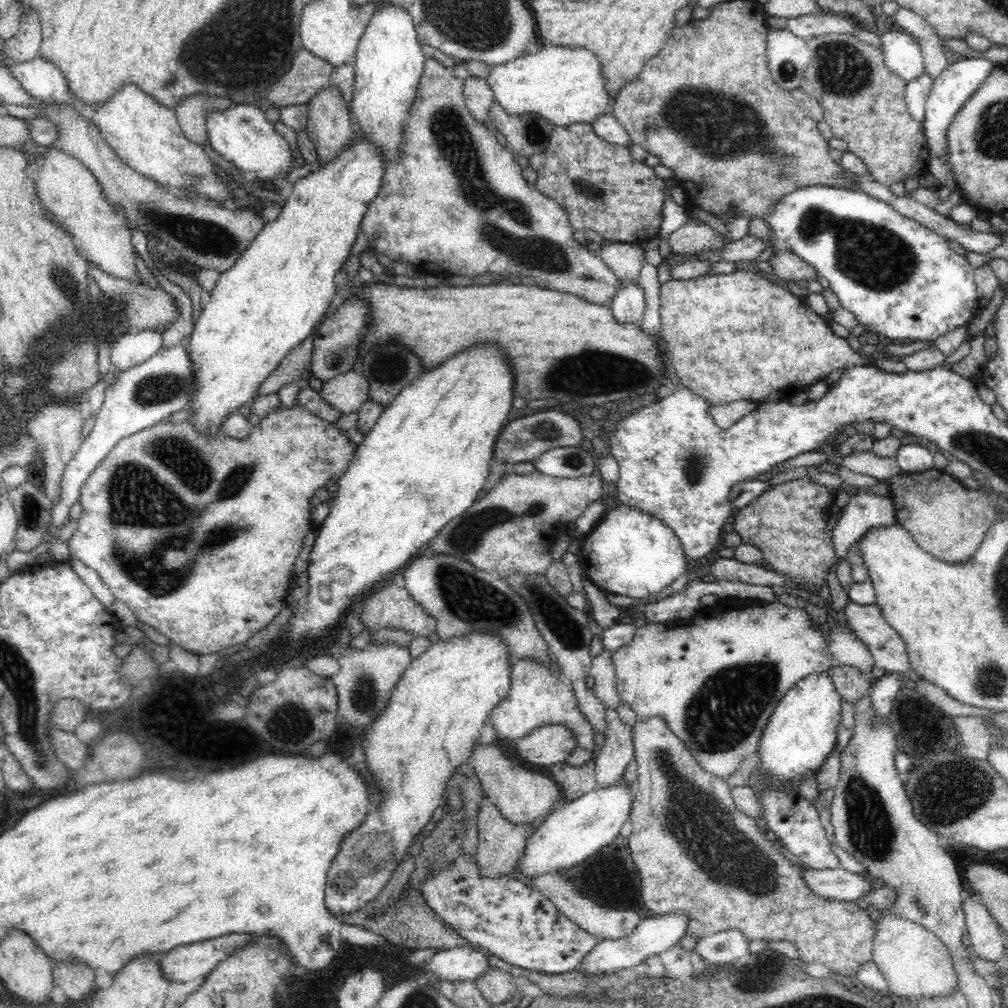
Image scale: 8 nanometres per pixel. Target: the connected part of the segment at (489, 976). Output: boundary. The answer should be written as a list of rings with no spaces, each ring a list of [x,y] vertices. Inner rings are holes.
[[[489,967],[477,978],[476,985],[489,1004],[495,1005],[504,1004],[520,994],[514,983],[514,977],[510,973]]]

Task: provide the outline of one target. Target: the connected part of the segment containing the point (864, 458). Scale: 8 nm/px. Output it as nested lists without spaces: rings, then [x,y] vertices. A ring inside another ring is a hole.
[[[871,451],[864,453],[857,452],[856,454],[845,456],[841,465],[856,474],[873,476],[881,482],[888,482],[891,478],[902,473],[896,458],[882,459],[874,455]]]

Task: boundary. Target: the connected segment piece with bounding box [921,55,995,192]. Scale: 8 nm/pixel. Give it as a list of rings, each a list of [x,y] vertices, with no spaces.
[[[969,55],[948,66],[942,74],[938,75],[937,79],[933,79],[934,84],[925,102],[924,120],[922,120],[921,127],[928,145],[928,172],[940,182],[941,186],[948,187],[950,192],[958,192],[959,186],[949,165],[947,130],[956,113],[990,76],[994,67],[994,62],[986,59],[986,56]]]

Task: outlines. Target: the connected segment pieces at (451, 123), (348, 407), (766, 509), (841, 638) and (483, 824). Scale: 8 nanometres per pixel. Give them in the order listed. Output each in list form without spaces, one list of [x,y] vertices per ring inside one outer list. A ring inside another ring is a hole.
[[[430,57],[426,59],[421,76],[421,88],[413,102],[413,108],[409,112],[409,121],[405,126],[405,141],[401,148],[401,159],[392,161],[385,167],[382,184],[378,186],[378,194],[368,202],[366,212],[358,224],[358,230],[363,232],[366,243],[370,244],[375,252],[388,256],[392,262],[409,262],[412,266],[422,266],[422,268],[432,268],[433,266],[433,271],[442,270],[444,272],[444,270],[448,270],[452,276],[478,276],[484,272],[492,272],[500,278],[514,276],[516,278],[514,282],[506,283],[556,290],[561,294],[572,294],[601,308],[610,307],[614,302],[614,296],[618,294],[618,290],[623,289],[623,284],[620,283],[619,278],[600,256],[598,254],[593,255],[586,246],[583,247],[572,238],[573,230],[570,228],[568,217],[566,217],[562,207],[558,203],[554,203],[554,200],[542,195],[535,186],[530,187],[522,177],[521,168],[515,160],[514,154],[510,152],[501,138],[494,135],[486,125],[478,123],[470,115],[465,103],[464,81],[454,75],[452,68]]]
[[[348,371],[344,374],[335,376],[332,380],[325,382],[320,390],[320,397],[330,405],[334,410],[340,413],[340,416],[346,416],[348,413],[356,413],[357,410],[368,399],[368,381],[359,371]]]
[[[807,477],[774,485],[735,511],[732,532],[740,537],[744,545],[760,550],[761,566],[783,574],[788,587],[818,594],[824,586],[828,588],[826,577],[838,562],[833,531],[826,524],[827,510],[834,503],[834,491]]]
[[[843,611],[831,614],[831,624],[832,629],[827,645],[833,654],[835,664],[853,666],[869,676],[870,668],[874,666],[874,659],[870,657],[870,651],[866,649],[866,645],[854,639],[850,629],[846,627]]]
[[[484,797],[482,808],[479,809],[478,820],[480,842],[478,842],[474,857],[478,873],[482,874],[482,877],[490,877],[490,879],[500,875],[509,875],[513,872],[518,856],[522,854],[522,850],[526,847],[529,836],[536,828],[532,828],[530,825],[514,826],[508,823],[502,817],[502,813],[500,813],[498,808],[489,803],[486,797]]]

